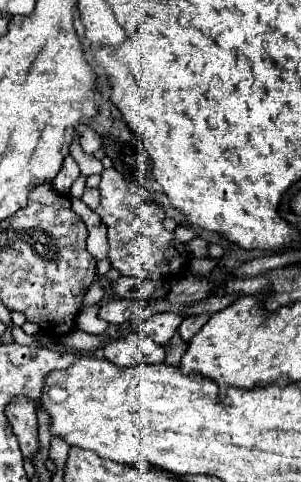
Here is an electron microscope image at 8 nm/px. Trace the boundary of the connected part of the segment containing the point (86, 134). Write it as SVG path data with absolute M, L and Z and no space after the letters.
M78 124L75 126L75 130L77 130L81 135L81 148L83 148L87 154L93 154L97 148L101 148L101 146L103 146L101 136L99 136L99 134L95 134L95 130L92 130L89 126Z

